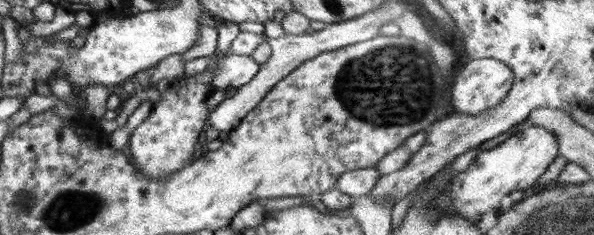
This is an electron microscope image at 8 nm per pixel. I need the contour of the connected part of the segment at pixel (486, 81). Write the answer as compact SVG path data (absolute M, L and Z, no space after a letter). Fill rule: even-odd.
M495 58L474 59L454 78L452 82L452 104L456 114L480 114L489 108L495 107L506 98L510 87L512 86L514 75L512 70Z

